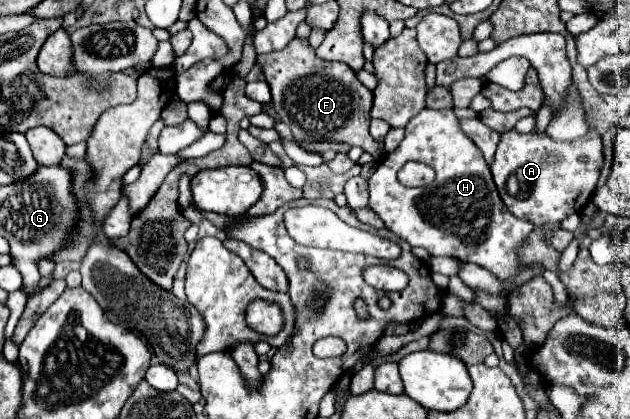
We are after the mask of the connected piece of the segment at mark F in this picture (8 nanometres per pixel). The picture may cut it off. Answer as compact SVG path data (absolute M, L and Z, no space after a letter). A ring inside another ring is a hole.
M294 38L284 50L258 54L256 64L262 68L270 84L272 104L276 106L280 120L290 126L296 140L336 140L348 146L360 146L376 160L384 156L382 144L374 142L368 132L372 92L358 82L352 68L344 62L320 60L306 38Z

